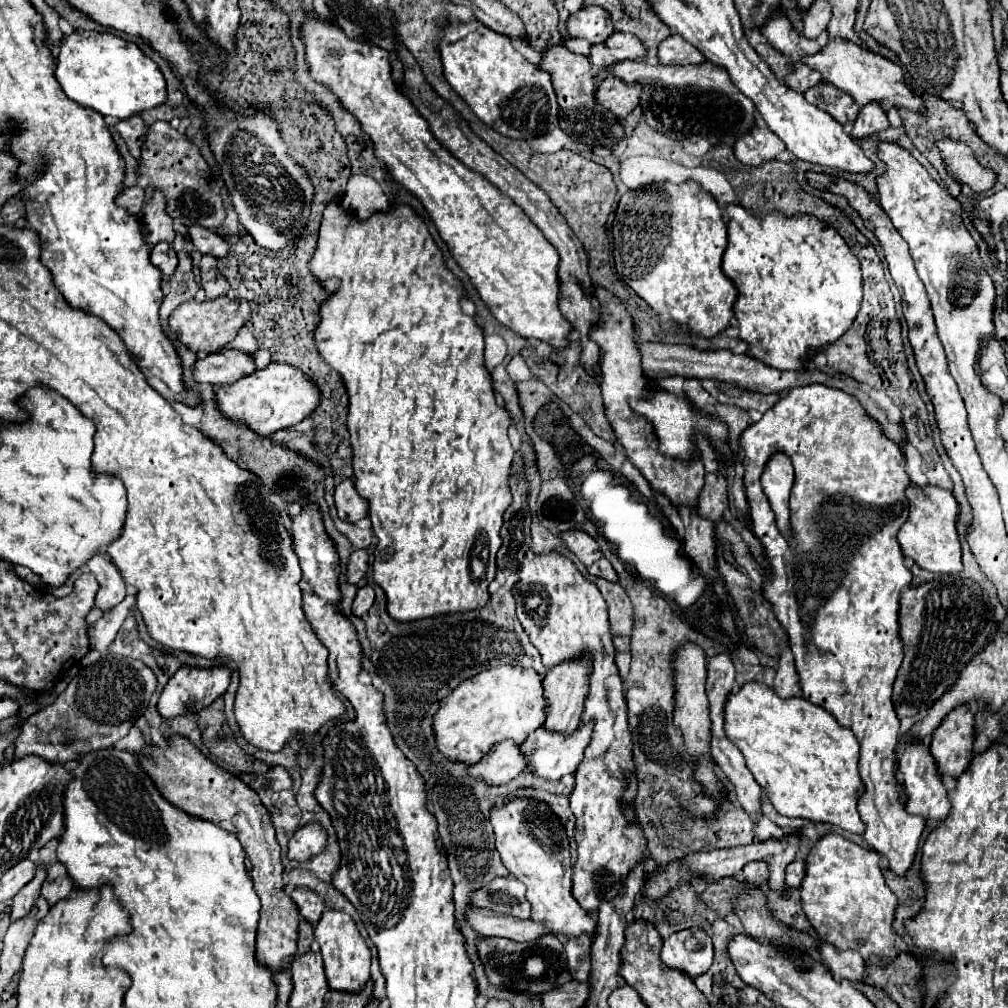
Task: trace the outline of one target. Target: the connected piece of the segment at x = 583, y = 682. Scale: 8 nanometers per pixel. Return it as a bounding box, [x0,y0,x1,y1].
[544,660,590,734]

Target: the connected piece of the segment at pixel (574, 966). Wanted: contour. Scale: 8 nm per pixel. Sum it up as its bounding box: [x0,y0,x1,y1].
[566,936,592,982]

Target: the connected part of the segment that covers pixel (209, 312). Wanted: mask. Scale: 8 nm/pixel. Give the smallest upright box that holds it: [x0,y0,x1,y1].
[168,296,250,354]

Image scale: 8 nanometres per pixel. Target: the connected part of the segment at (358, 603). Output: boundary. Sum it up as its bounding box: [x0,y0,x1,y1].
[352,586,374,618]

